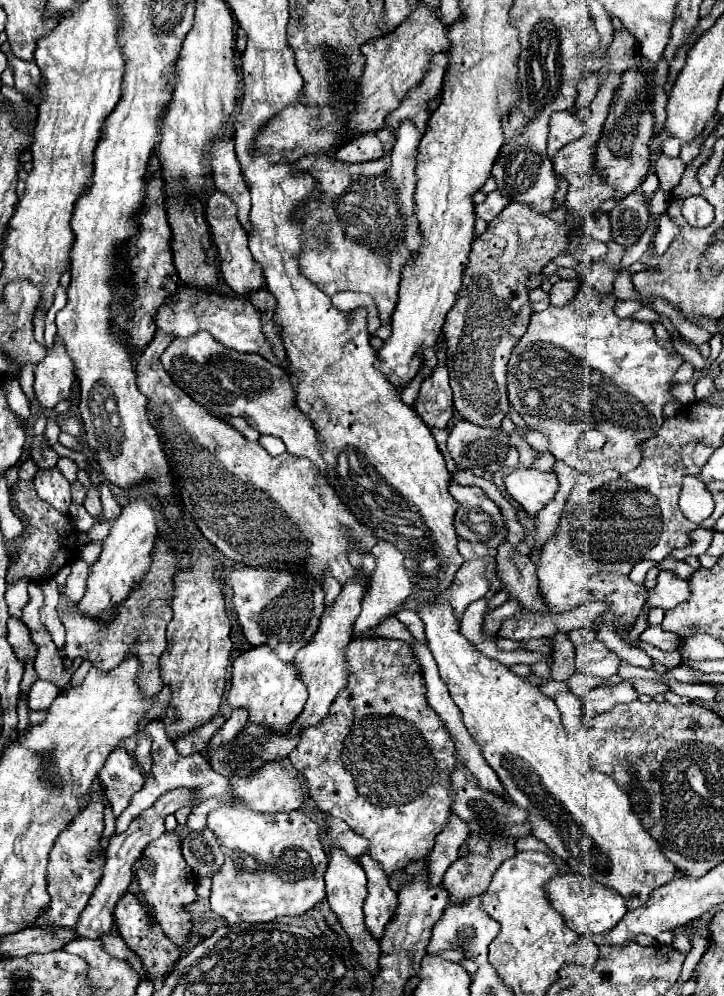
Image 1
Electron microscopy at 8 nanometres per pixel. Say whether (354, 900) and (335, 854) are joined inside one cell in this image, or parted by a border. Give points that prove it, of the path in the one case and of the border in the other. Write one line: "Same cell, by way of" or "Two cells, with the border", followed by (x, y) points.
Same cell, by way of (354, 899)

